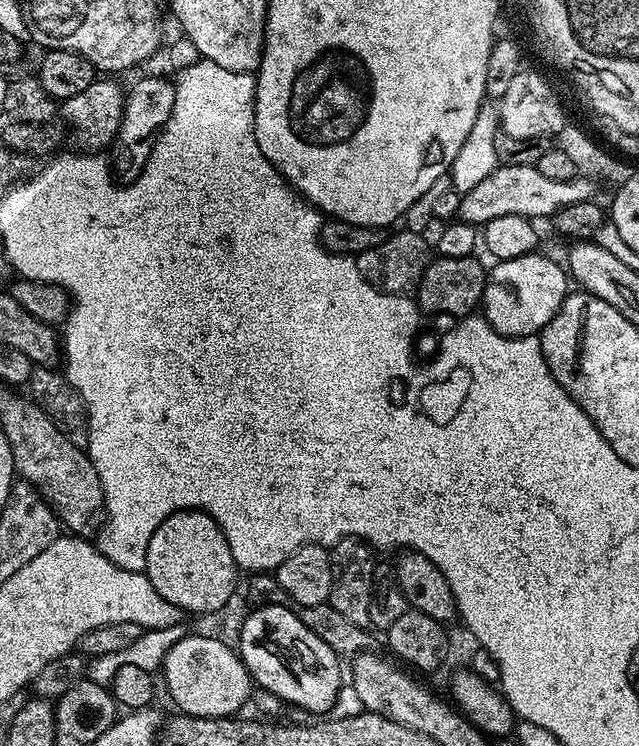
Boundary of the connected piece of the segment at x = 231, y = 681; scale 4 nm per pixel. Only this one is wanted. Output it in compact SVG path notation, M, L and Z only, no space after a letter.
M185 636L166 654L162 665L162 684L168 687L168 696L186 716L232 718L251 696L254 681L240 659L237 649L212 636Z

